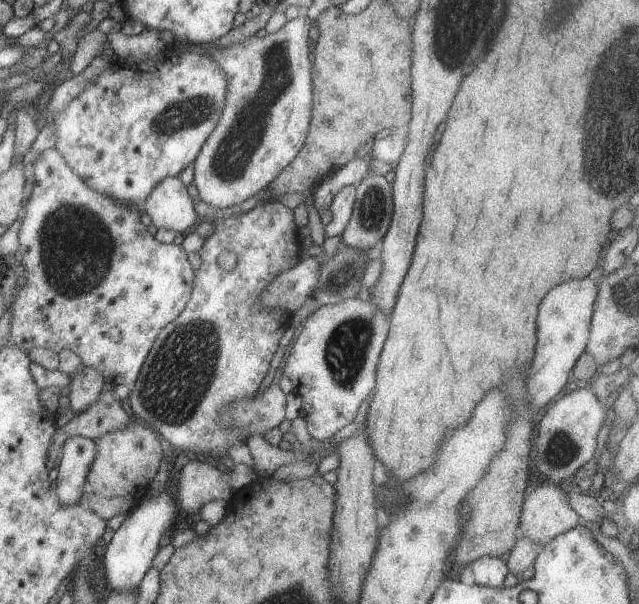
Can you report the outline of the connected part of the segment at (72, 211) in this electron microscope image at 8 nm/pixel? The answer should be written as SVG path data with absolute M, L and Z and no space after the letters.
M46 149L44 152L39 154L39 157L36 159L34 163L34 176L36 179L36 184L32 193L30 194L30 200L27 200L25 203L25 207L23 208L23 212L21 214L21 227L19 232L19 250L17 257L19 258L20 263L24 266L24 277L22 278L17 291L15 292L14 304L12 304L12 318L11 318L11 335L9 336L9 340L2 343L5 346L12 346L12 348L18 348L20 352L28 352L30 349L34 347L40 347L43 349L53 350L54 352L60 352L62 349L69 348L72 352L75 352L84 365L98 369L98 372L102 374L106 381L113 382L114 386L118 385L128 385L132 386L136 380L138 380L138 375L140 374L140 370L142 370L142 366L144 366L144 362L146 362L146 357L150 352L150 347L154 344L155 338L158 336L158 333L167 325L170 324L183 310L188 302L188 299L191 297L191 292L193 289L193 280L195 277L195 270L192 269L192 266L188 262L187 252L180 246L179 241L170 243L169 245L163 245L161 242L158 242L154 238L153 234L148 232L147 226L145 226L142 221L140 221L140 216L142 214L142 206L138 208L136 205L131 205L130 203L125 203L119 201L118 199L112 198L110 195L102 194L93 188L90 188L84 181L83 178L76 174L71 168L70 165L64 160L61 153L56 149Z

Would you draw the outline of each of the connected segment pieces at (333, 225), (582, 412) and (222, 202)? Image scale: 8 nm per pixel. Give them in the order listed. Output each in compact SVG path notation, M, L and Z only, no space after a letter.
M356 185L342 188L330 202L331 221L325 226L325 236L340 236L353 213Z
M589 388L576 389L555 401L538 424L538 436L531 444L533 474L546 476L556 485L570 485L575 472L591 461L598 444L598 432L604 422L608 404L600 400Z
M303 12L274 34L268 33L262 38L249 36L243 43L217 47L208 55L227 74L229 89L219 124L214 127L194 160L193 181L198 189L199 200L214 208L228 208L243 203L270 186L304 146L313 107L312 60L308 42L312 21Z

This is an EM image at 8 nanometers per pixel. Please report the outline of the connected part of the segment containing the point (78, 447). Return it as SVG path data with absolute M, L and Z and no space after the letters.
M76 435L65 440L61 457L56 464L59 474L55 480L58 484L56 489L58 496L65 505L78 503L85 494L87 490L85 478L96 451L94 440L88 437Z

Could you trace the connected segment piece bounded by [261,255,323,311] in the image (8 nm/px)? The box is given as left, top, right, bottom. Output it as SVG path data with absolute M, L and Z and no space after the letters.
M322 255L303 257L296 266L280 273L262 293L263 305L301 309L317 289L322 261Z

